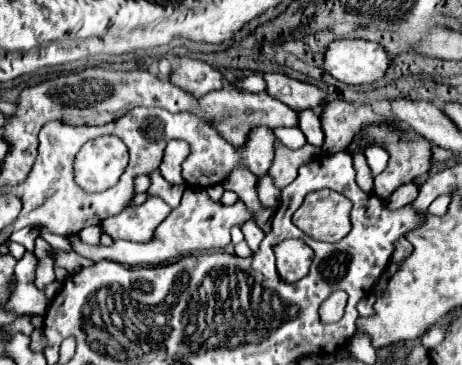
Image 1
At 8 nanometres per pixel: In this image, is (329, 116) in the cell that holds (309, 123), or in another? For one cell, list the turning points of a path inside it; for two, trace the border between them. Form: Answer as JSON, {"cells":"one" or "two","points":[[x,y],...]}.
{"cells":"two","points":[[318,111],[321,128],[323,129],[325,135],[325,141],[321,148]]}

